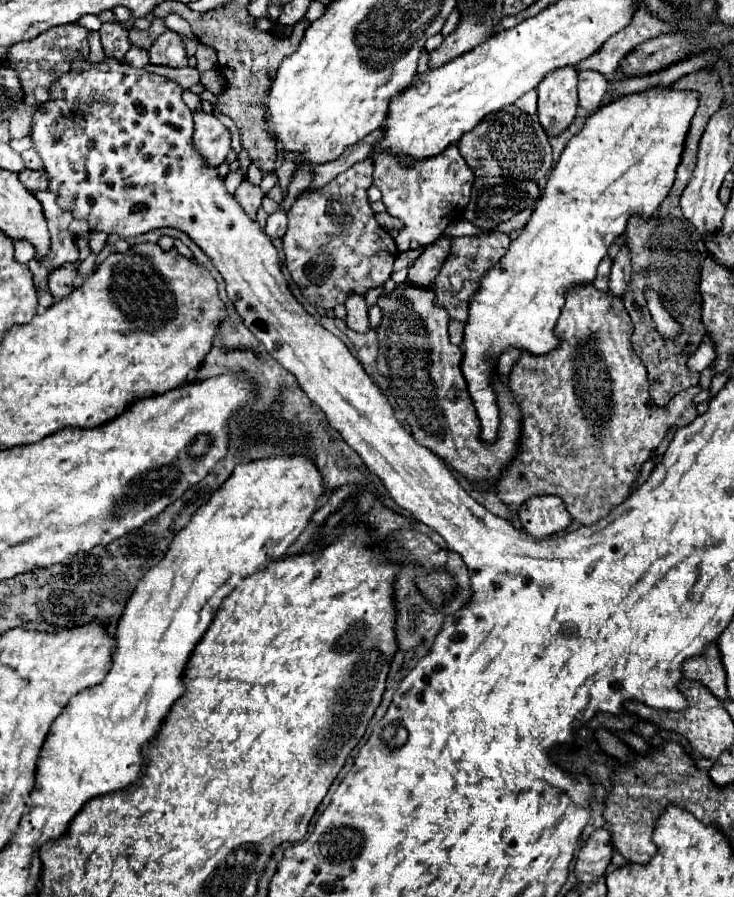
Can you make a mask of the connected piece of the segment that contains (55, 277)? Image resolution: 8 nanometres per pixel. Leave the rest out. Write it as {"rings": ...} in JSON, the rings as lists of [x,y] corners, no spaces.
{"rings":[[[60,266],[48,276],[48,292],[54,298],[64,298],[72,292],[76,278],[76,266]]]}

